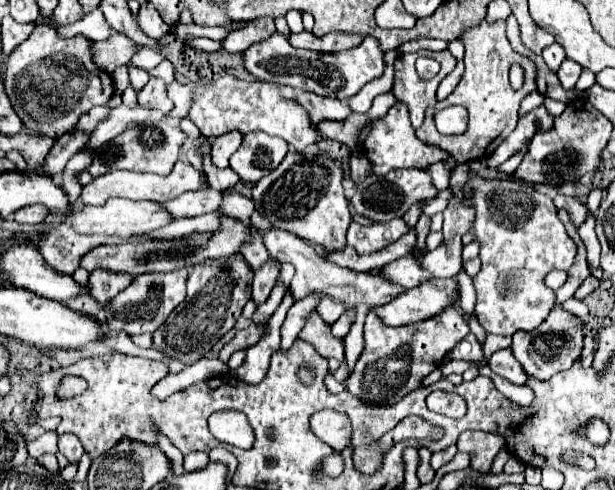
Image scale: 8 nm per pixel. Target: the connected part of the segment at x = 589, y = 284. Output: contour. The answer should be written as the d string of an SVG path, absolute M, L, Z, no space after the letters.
M590 276L587 279L585 279L582 285L578 288L574 297L578 300L583 300L585 297L591 294L596 288L598 288L599 285L599 281L597 281L597 279L595 279L594 277Z

